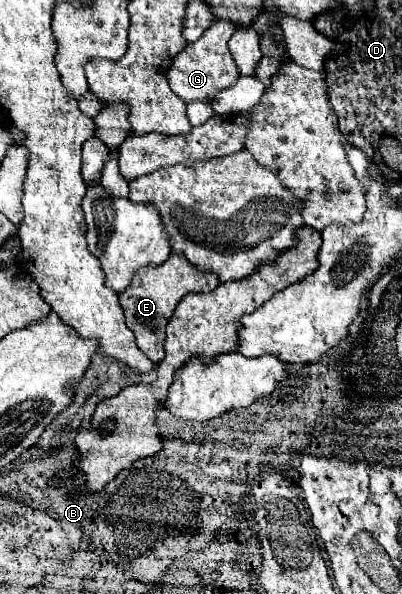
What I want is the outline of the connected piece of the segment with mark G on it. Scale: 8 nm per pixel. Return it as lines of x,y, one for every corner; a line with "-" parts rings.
214,20
212,26
208,28
208,32
194,44
188,44
174,60
172,66
168,70
168,84
174,90
174,94
178,98
182,98
186,104
188,102
212,102
216,92
232,86
238,78
240,72
236,68
236,64
232,62
230,50
228,50
228,40
232,36
232,32
236,32
236,26
228,24
226,20

